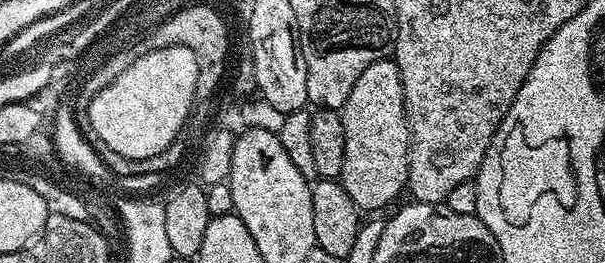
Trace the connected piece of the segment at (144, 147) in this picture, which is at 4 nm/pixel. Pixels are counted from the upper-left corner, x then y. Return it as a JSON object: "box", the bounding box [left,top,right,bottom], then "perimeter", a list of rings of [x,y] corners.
{"box":[88,45,198,159],"perimeter":[[[170,45],[145,53],[133,61],[111,84],[93,97],[88,117],[97,137],[121,157],[144,159],[159,155],[176,142],[179,130],[196,102],[194,87],[198,71],[191,59],[192,49]]]}

